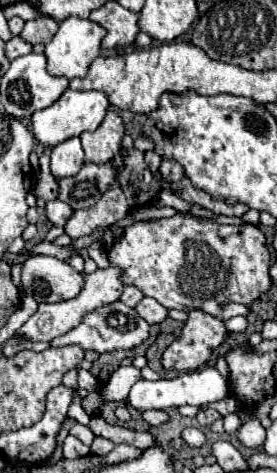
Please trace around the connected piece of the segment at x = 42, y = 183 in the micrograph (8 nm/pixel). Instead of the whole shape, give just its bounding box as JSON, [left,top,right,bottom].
[33,145,57,201]

